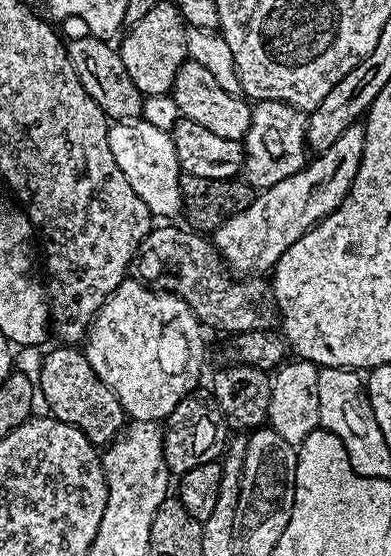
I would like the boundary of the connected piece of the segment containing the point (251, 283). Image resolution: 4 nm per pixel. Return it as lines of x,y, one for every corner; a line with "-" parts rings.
160,226
150,228
135,257
136,279
158,290
171,292
181,300
185,300
187,306
206,329
214,328
217,332
227,332
227,335
234,336
241,332
261,328
264,325
263,320
267,310
269,308
271,310
273,306
270,283
261,276
231,277
237,280
228,279
224,275
225,272
227,273
224,261
216,248
213,247
212,239
185,226
182,228
160,228

